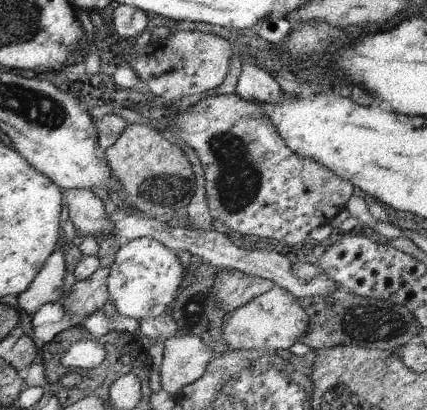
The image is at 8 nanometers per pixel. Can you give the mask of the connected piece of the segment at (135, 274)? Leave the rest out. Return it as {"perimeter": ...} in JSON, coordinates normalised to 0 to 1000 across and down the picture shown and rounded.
{"perimeter":[[[354,580],[286,593],[255,654],[253,729],[269,744],[274,766],[323,785],[372,773],[396,759],[424,705],[440,690],[433,656],[410,615]]]}

